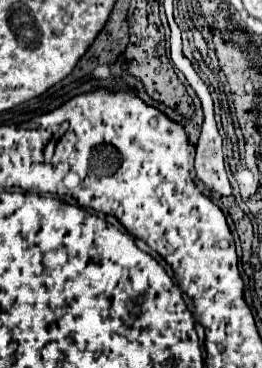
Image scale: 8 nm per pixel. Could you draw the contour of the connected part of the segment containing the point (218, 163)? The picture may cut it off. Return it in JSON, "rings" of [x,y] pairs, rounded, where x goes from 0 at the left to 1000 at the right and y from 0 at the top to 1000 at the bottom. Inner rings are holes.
{"rings":[[[656,82],[656,98],[649,98],[649,158],[664,168],[664,179],[710,207],[718,228],[740,239],[740,250],[756,255],[763,277],[771,277],[771,293],[779,293],[779,337],[771,337],[771,353],[763,353],[763,380],[748,391],[748,478],[802,511],[802,516],[824,516],[840,522],[847,533],[878,533],[885,527],[885,505],[870,495],[870,467],[863,467],[863,446],[855,446],[855,418],[847,418],[847,370],[824,348],[824,332],[817,332],[817,280],[798,242],[786,239],[786,228],[763,217],[763,207],[748,201],[748,190],[733,185],[733,168],[695,147],[695,103],[687,103],[687,82]]]}

